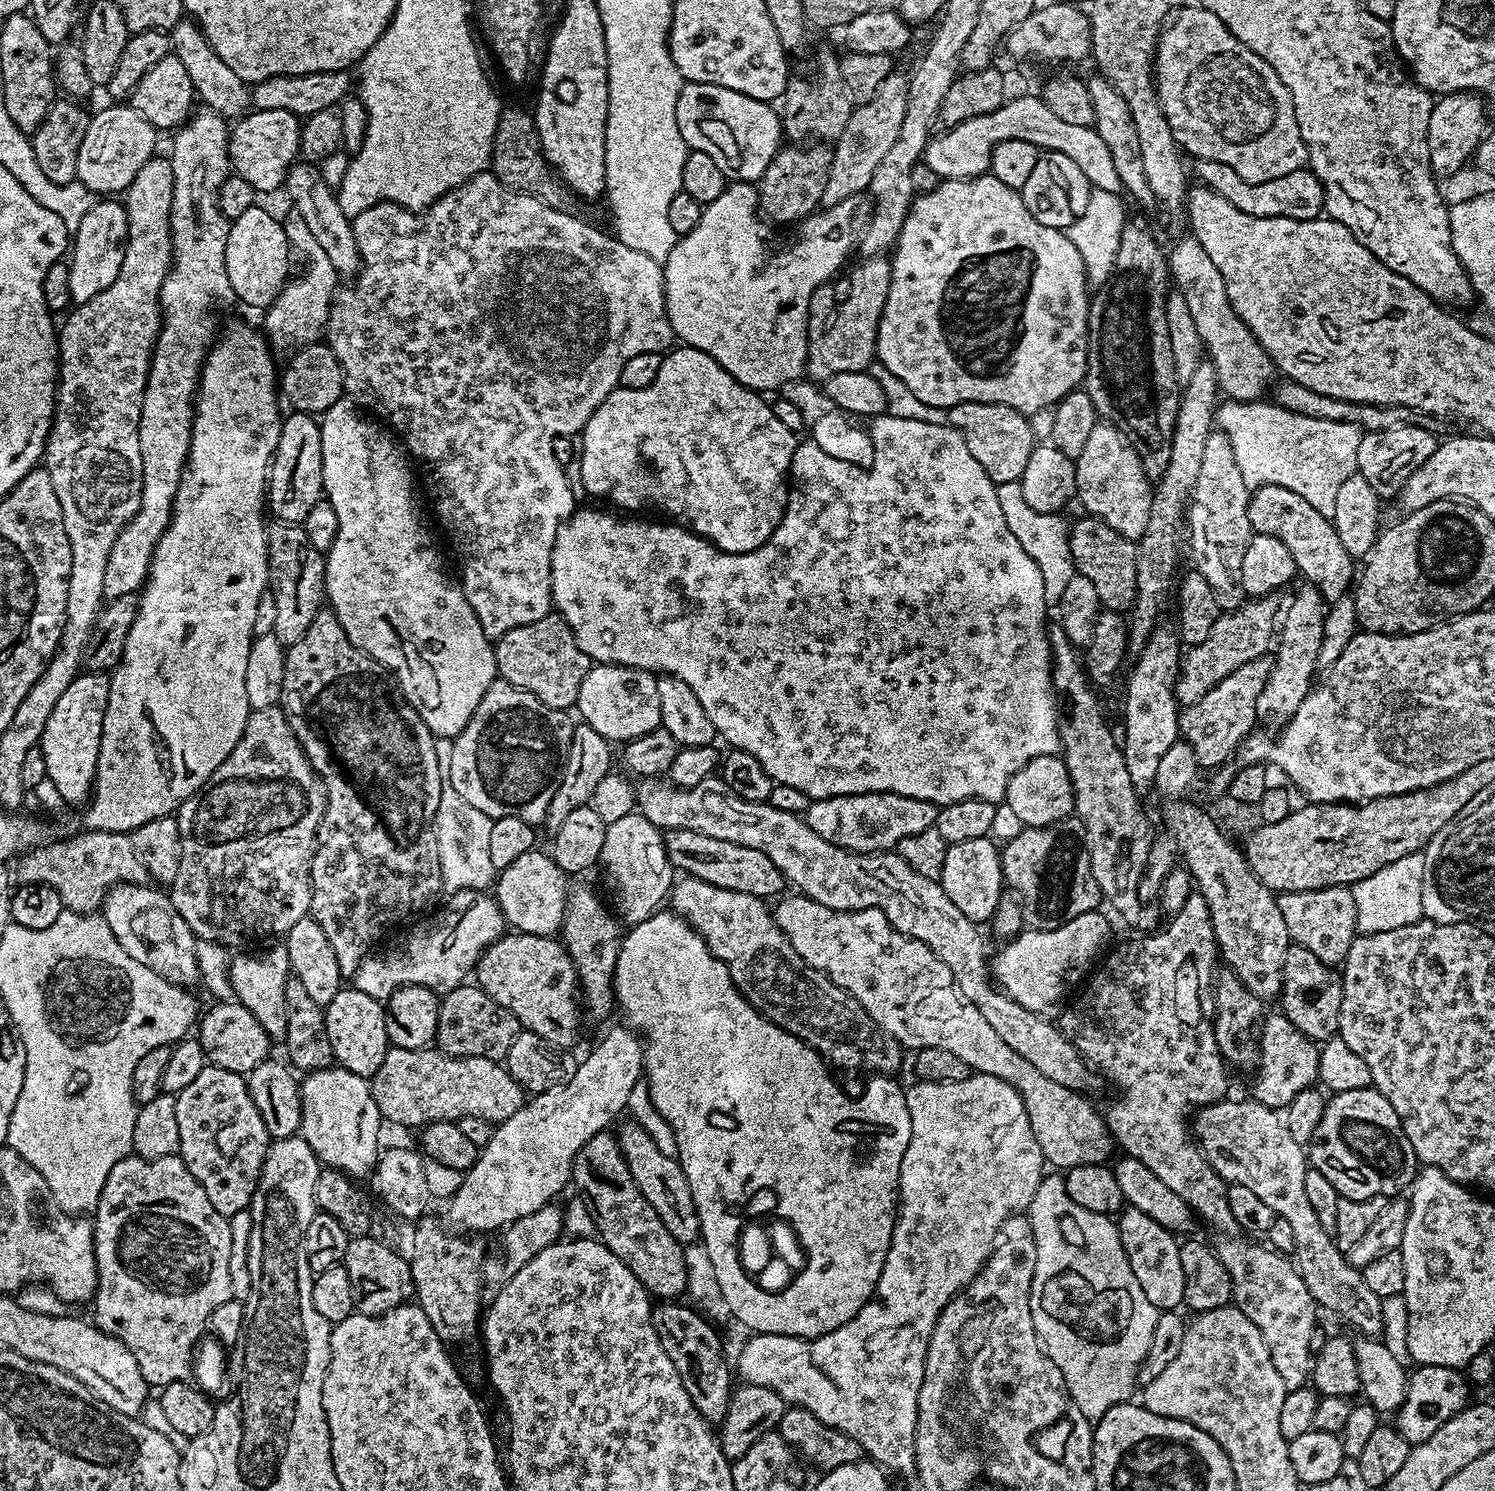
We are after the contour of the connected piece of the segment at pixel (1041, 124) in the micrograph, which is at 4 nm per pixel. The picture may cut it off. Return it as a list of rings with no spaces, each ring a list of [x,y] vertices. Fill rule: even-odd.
[[[1029,94],[1017,100],[1009,100],[996,112],[978,118],[970,118],[958,126],[941,131],[940,164],[938,171],[941,180],[969,180],[975,176],[983,176],[990,169],[990,158],[994,154],[994,146],[1007,140],[1021,140],[1036,150],[1061,152],[1066,158],[1074,158],[1082,174],[1086,174],[1088,183],[1098,190],[1106,190],[1110,194],[1120,196],[1124,192],[1122,182],[1118,178],[1118,170],[1114,166],[1110,150],[1106,142],[1098,138],[1093,126],[1074,126],[1062,122],[1050,111],[1050,106],[1039,95]]]

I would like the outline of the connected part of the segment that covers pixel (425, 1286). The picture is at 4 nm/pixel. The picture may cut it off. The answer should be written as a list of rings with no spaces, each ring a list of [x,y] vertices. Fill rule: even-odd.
[[[424,1218],[415,1225],[416,1233],[412,1236],[412,1286],[415,1303],[430,1318],[430,1326],[445,1345],[460,1344],[463,1340],[477,1339],[478,1329],[482,1324],[482,1304],[480,1308],[480,1263],[484,1260],[484,1244],[480,1238],[459,1240],[448,1232],[443,1232],[434,1221]]]

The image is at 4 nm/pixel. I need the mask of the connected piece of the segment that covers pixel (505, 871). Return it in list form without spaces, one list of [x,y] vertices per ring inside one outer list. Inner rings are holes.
[[[533,850],[522,854],[517,860],[510,862],[510,866],[499,869],[494,881],[494,899],[503,910],[509,929],[526,934],[555,937],[562,928],[570,880],[547,851],[546,853],[540,851]]]

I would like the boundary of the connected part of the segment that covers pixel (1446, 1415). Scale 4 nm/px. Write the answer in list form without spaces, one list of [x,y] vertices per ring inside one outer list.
[[[1422,1364],[1415,1371],[1409,1375],[1404,1401],[1394,1413],[1394,1426],[1410,1446],[1425,1442],[1447,1419],[1453,1418],[1470,1403],[1470,1384],[1461,1369]]]

